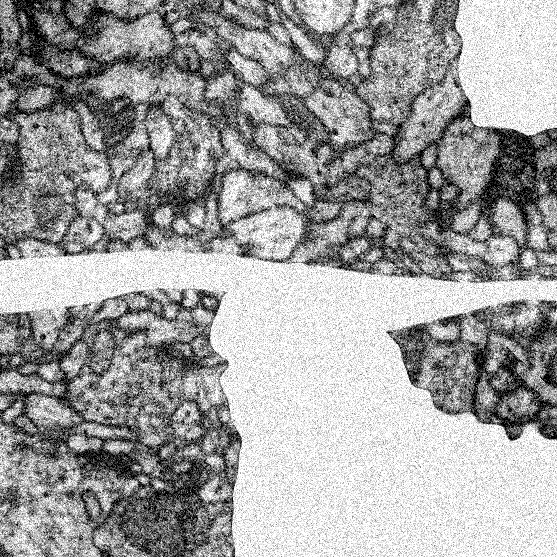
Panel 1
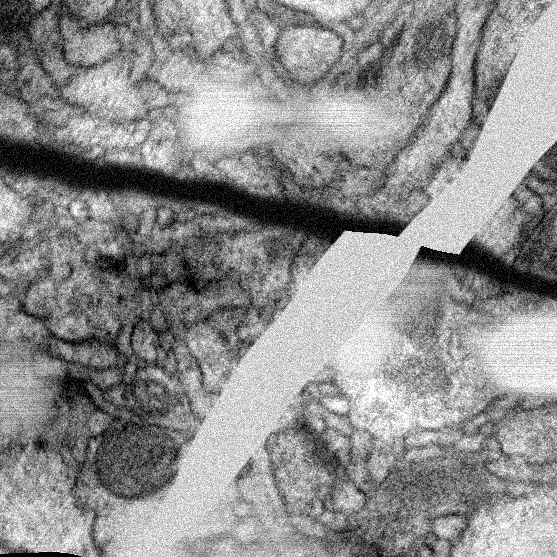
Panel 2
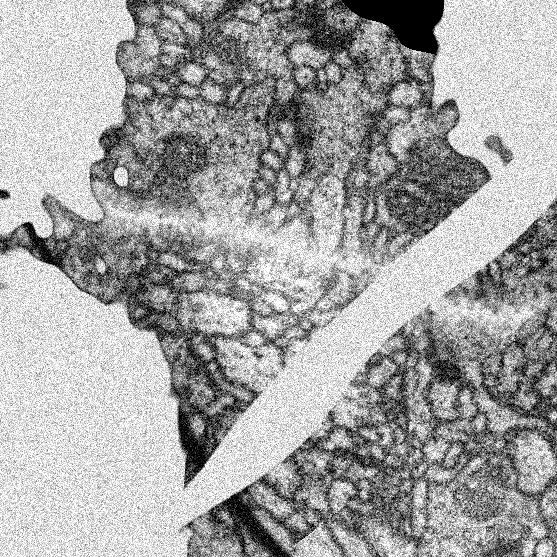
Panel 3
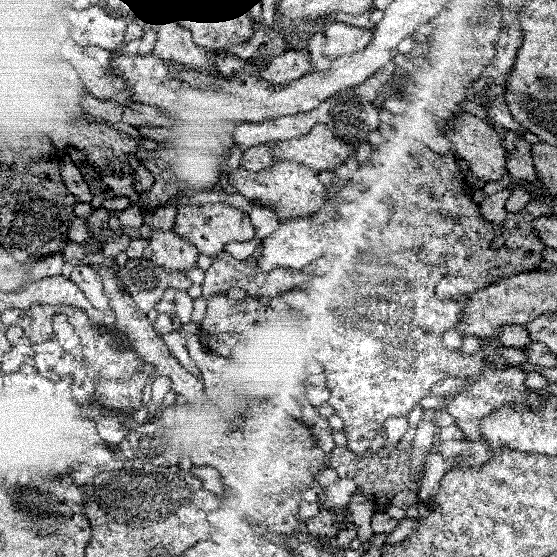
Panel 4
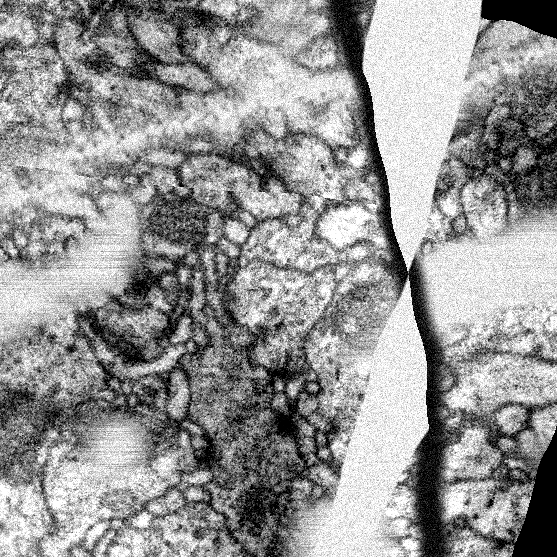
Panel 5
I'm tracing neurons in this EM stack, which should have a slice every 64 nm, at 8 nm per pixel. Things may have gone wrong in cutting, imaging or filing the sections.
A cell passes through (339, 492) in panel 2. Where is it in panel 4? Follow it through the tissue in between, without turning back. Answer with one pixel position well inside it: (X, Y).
(326, 477)

